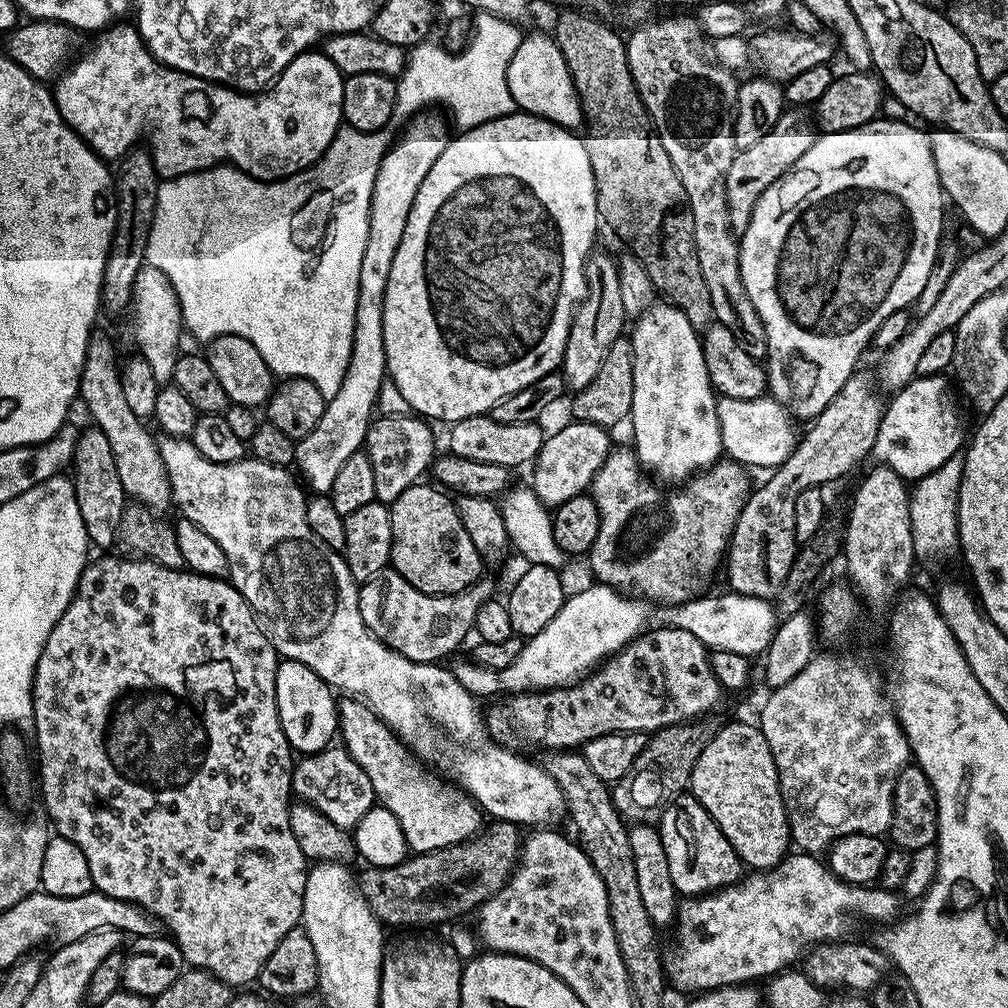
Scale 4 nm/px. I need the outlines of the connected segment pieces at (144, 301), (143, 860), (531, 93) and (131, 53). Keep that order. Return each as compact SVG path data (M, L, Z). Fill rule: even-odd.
M147 264L138 272L135 278L135 290L132 301L132 315L136 322L134 334L138 342L138 352L146 358L153 370L154 379L160 385L171 383L174 366L180 355L180 336L184 334L181 318L181 304L178 302L173 284L162 270Z
M104 554L104 555L101 555L101 556L104 556L104 557L102 557L102 558L101 558L101 560L96 560L96 561L94 561L94 559L93 559L93 560L92 560L92 561L91 561L91 563L89 563L89 564L88 564L88 565L87 565L87 567L86 567L86 568L85 568L85 570L84 570L84 572L83 572L83 573L82 573L82 574L81 574L81 576L80 576L80 580L79 580L79 582L77 582L77 584L76 584L76 590L75 590L75 592L73 592L73 594L72 594L72 600L71 600L71 602L70 602L70 603L69 603L69 604L68 604L68 605L67 605L67 606L66 606L66 610L65 610L65 611L64 611L64 613L63 613L63 614L62 614L62 618L58 618L58 622L57 622L57 623L56 623L56 625L55 625L55 626L54 626L54 630L50 630L50 638L46 638L46 646L45 646L45 647L44 647L44 649L43 649L43 650L42 650L42 654L41 654L41 655L40 655L40 657L39 657L39 658L38 658L38 666L37 666L37 667L36 667L36 669L35 669L35 670L34 670L34 682L33 682L33 683L32 683L32 719L31 719L31 721L30 721L30 724L31 724L31 727L33 727L33 726L34 726L34 727L36 727L36 752L37 752L37 754L38 754L38 755L40 755L40 772L39 772L39 768L38 768L38 796L39 796L39 792L40 792L40 796L41 796L41 798L42 798L42 799L44 799L44 808L45 808L45 810L46 810L46 811L48 811L48 816L49 816L49 817L48 817L48 816L47 816L47 819L48 819L48 820L49 820L49 821L50 821L50 824L51 824L51 827L52 827L52 828L53 828L53 829L54 829L54 832L55 832L55 835L57 835L57 836L61 836L61 837L62 837L62 838L66 838L66 839L67 839L67 840L69 840L69 841L70 841L70 842L74 842L74 846L78 846L78 850L82 850L82 854L86 854L86 866L90 866L90 878L91 878L91 879L92 879L92 887L93 887L93 889L95 889L95 891L97 891L97 892L101 892L101 893L102 893L102 894L110 894L110 898L122 898L122 899L123 899L123 900L131 900L131 901L132 901L132 903L134 903L134 904L139 904L139 905L140 905L140 907L142 907L142 908L144 908L144 909L146 909L146 911L148 911L148 912L149 912L149 914L150 914L150 915L151 915L151 916L154 916L154 917L156 917L156 919L157 919L157 920L159 920L159 921L160 921L160 923L161 923L161 925L163 925L163 927L164 927L164 928L165 928L165 929L167 929L167 931L168 931L168 932L169 932L169 933L170 933L170 936L171 936L171 939L173 939L173 940L175 940L175 942L176 942L176 944L177 944L177 945L178 945L178 946L179 946L179 948L180 948L180 949L181 949L181 950L182 950L182 954L183 954L183 955L184 955L184 962L185 962L185 965L188 965L188 966L191 966L191 967L193 967L193 968L201 968L201 970L202 970L202 971L203 971L203 972L209 972L209 973L210 973L210 974L214 974L214 975L215 975L215 976L216 976L216 977L218 977L218 978L219 978L219 980L221 980L221 981L222 981L222 982L226 982L226 983L227 983L227 984L230 984L230 985L233 985L233 986L239 986L239 984L248 984L248 983L250 983L250 982L251 982L251 980L252 980L252 983L253 983L253 981L255 981L255 980L256 980L256 979L257 979L257 977L259 977L259 975L260 975L260 971L261 971L261 970L262 970L262 966L263 966L263 965L264 965L264 963L265 963L265 962L266 962L266 958L270 958L270 954L274 954L274 946L278 946L278 942L282 942L282 934L286 934L286 930L290 930L290 929L291 929L291 928L294 928L294 927L297 927L297 925L299 925L299 924L300 924L300 923L301 923L301 920L302 920L302 917L303 917L303 914L304 914L304 891L305 891L305 890L306 890L306 878L307 878L307 877L308 877L308 870L309 870L309 867L310 867L310 864L309 864L309 861L307 861L307 860L305 860L305 859L304 859L304 855L303 855L303 854L302 854L302 850L301 850L301 849L300 849L300 847L299 847L299 846L298 846L298 838L294 838L294 830L292 830L292 829L291 829L291 828L290 828L290 814L289 814L289 813L288 813L288 809L289 809L289 807L290 807L290 801L291 801L291 800L292 800L292 799L293 799L293 796L294 796L294 793L293 793L293 790L292 790L292 770L293 770L293 767L294 767L294 749L292 749L292 747L291 747L291 746L289 746L289 744L288 744L288 739L287 739L287 738L286 738L286 734L285 734L285 733L284 733L284 731L283 731L283 730L282 730L282 722L281 722L281 721L280 721L280 719L279 719L279 718L278 718L278 702L277 702L277 701L276 701L276 665L277 665L277 663L278 663L278 653L277 653L277 650L276 650L276 648L275 648L275 647L274 647L274 645L272 645L272 643L271 643L271 642L270 642L270 641L268 641L268 634L267 634L267 632L265 632L265 631L264 631L264 629L263 629L263 628L261 628L261 626L260 626L260 621L259 621L259 620L257 620L257 619L256 619L256 614L255 614L255 612L253 612L253 610L252 610L252 608L251 608L251 606L249 606L249 604L248 604L248 603L247 603L247 602L246 602L246 598L245 598L245 597L244 597L244 595L242 595L242 593L241 593L241 592L239 592L239 591L238 591L238 589L236 589L236 587L235 587L235 586L234 586L234 585L232 585L232 583L231 583L231 582L229 582L229 581L228 581L228 580L227 580L227 579L224 579L224 578L221 578L221 577L219 577L219 576L204 576L204 575L202 575L202 573L200 573L200 572L193 572L193 571L191 571L191 570L185 570L185 569L184 569L184 568L167 568L167 567L166 567L166 566L162 566L162 565L161 565L161 564L155 564L155 563L154 563L154 562L153 562L153 560L145 560L145 559L143 559L143 558L128 558L128 559L132 559L132 560L123 560L123 558L122 558L122 557L120 557L120 556L108 556L108 555L112 555L112 554Z
M527 33L521 39L514 57L507 64L506 82L519 111L569 130L579 129L583 125L584 112L569 67L549 33Z
M117 22L103 29L95 37L95 40L97 39L96 45L76 65L73 63L54 84L54 99L64 123L70 125L88 143L88 147L105 161L119 161L120 157L137 147L139 140L136 139L144 131L148 131L152 132L150 151L153 160L156 161L156 171L161 177L185 176L191 172L198 172L201 168L215 168L227 162L229 165L242 169L248 175L255 176L257 180L282 180L285 176L293 176L295 172L312 167L323 156L324 151L328 149L330 142L342 127L344 118L342 94L344 93L346 77L343 72L338 70L338 66L334 66L334 62L330 62L330 58L324 56L323 51L309 50L302 53L301 56L296 56L294 62L290 62L290 66L286 66L284 73L271 86L265 88L263 92L249 94L238 92L234 88L226 88L223 84L213 84L210 80L199 80L196 76L191 76L185 72L175 72L172 68L161 64L150 54L150 50L144 44L144 39L131 23L124 23L128 22Z

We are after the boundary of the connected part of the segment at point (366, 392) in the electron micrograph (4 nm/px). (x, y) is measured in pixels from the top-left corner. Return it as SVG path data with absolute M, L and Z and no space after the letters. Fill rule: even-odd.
M432 114L411 117L400 141L397 144L395 141L382 158L378 178L374 178L366 251L362 253L362 266L358 269L358 306L354 306L354 342L350 362L344 371L342 386L338 386L338 394L326 401L322 418L318 418L318 426L310 430L306 438L296 441L295 467L300 468L304 475L303 483L309 489L312 487L311 491L316 494L328 493L334 486L338 470L342 470L350 454L363 449L368 427L380 402L380 391L388 376L382 318L386 282L390 282L390 266L394 262L394 254L398 254L398 245L402 242L406 218L410 218L418 186L422 186L422 178L430 174L430 166L434 166L438 154L442 154L450 139L445 117L428 115Z

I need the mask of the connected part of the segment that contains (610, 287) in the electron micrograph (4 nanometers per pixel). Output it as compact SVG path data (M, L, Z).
M593 251L584 264L584 296L572 314L570 334L566 338L564 358L560 361L559 371L564 383L573 393L581 392L602 367L606 350L614 346L616 339L625 331L626 317L622 310L622 293L618 287L617 261L611 260L604 252Z

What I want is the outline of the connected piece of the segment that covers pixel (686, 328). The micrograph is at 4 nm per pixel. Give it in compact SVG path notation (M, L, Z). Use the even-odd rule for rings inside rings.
M653 302L645 312L641 312L639 316L635 317L636 324L630 328L630 339L632 342L632 349L634 350L634 402L632 403L632 411L630 413L630 425L632 424L632 440L636 459L640 461L641 465L657 481L665 480L665 485L680 486L689 478L709 469L713 464L721 459L722 449L720 447L720 427L718 426L718 414L716 413L716 401L718 399L717 393L714 391L710 378L706 374L706 362L704 361L704 345L701 337L698 335L698 330L694 326L690 326L690 322L686 322L686 314L682 314L682 310L678 310L667 302Z

